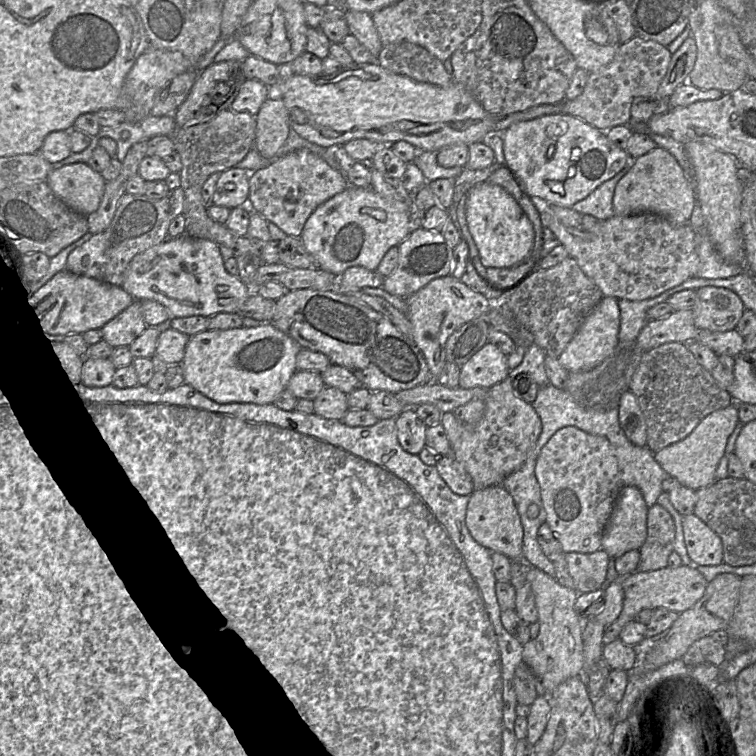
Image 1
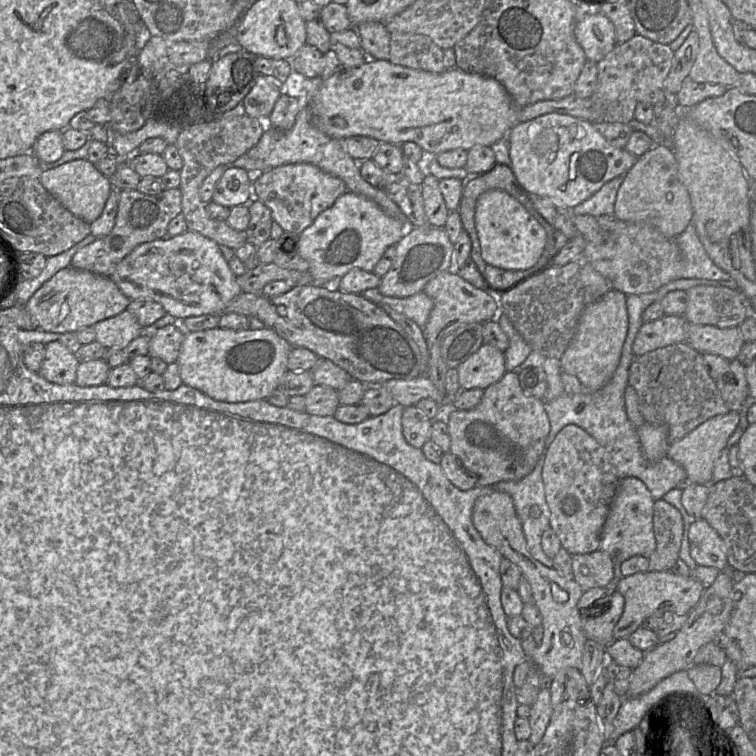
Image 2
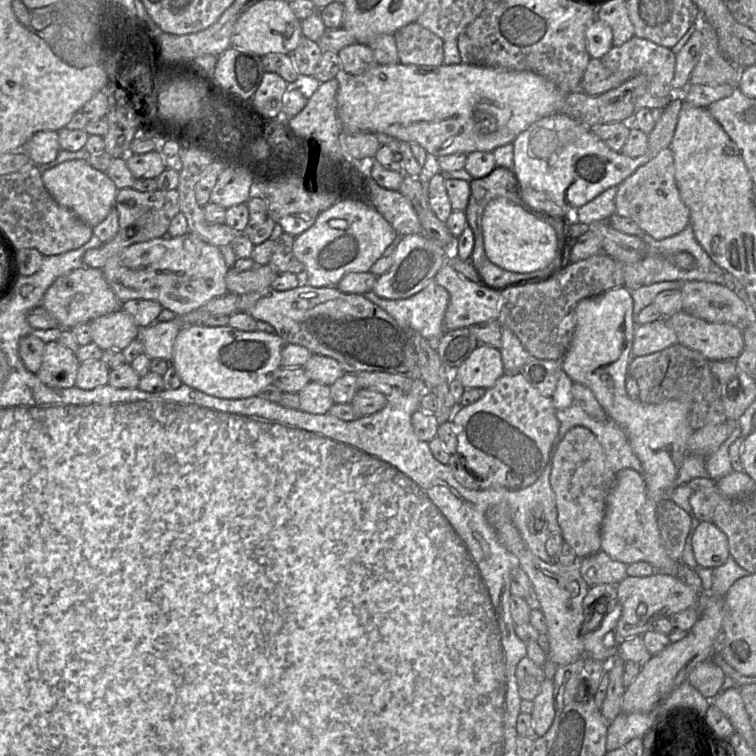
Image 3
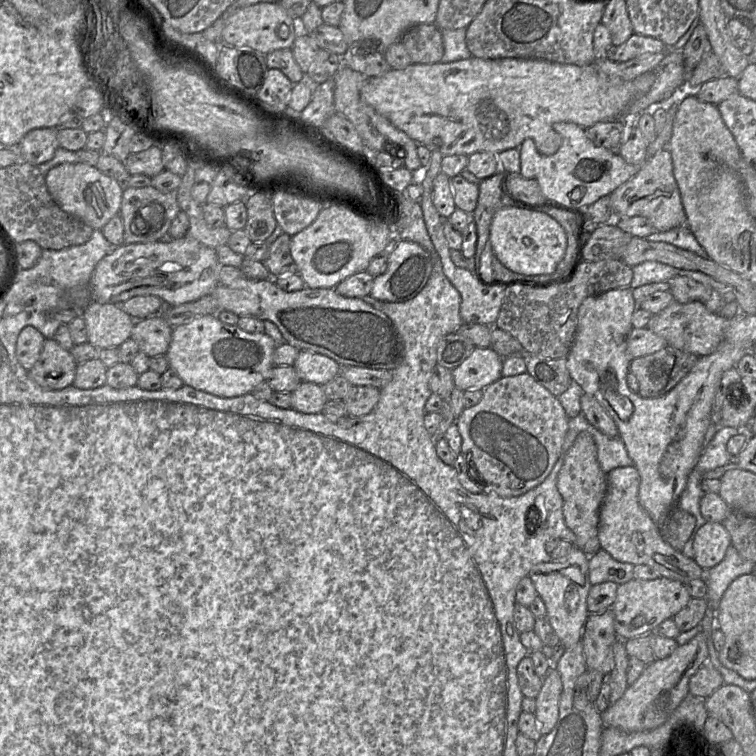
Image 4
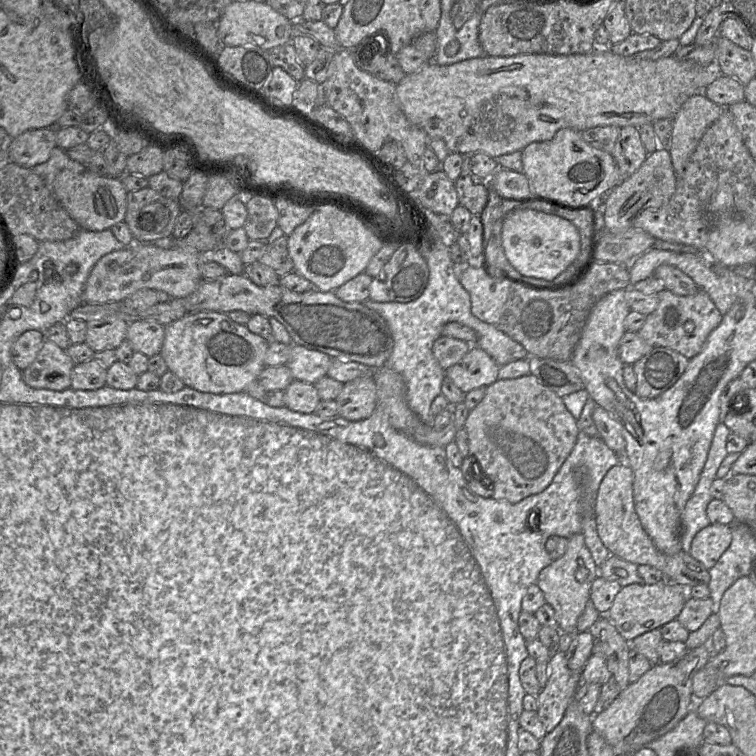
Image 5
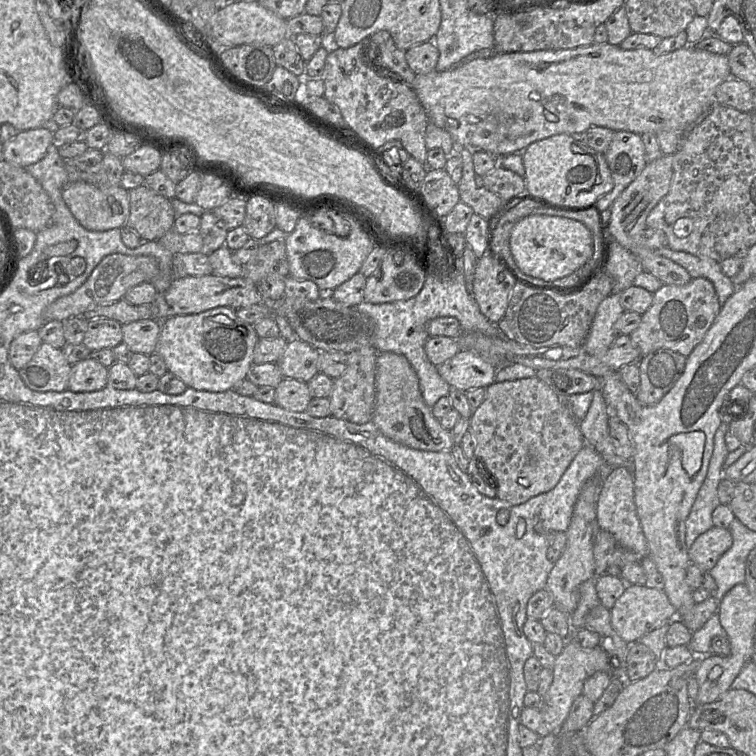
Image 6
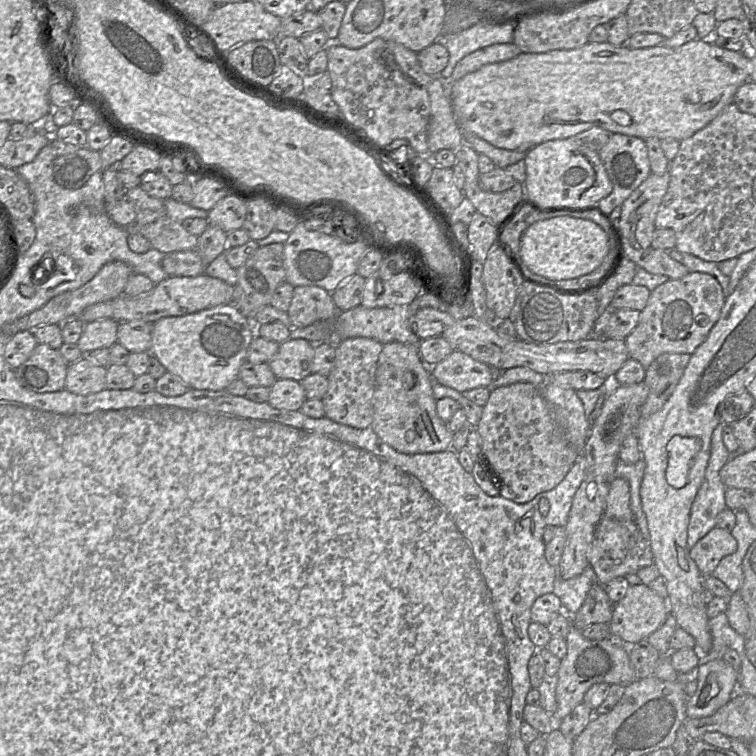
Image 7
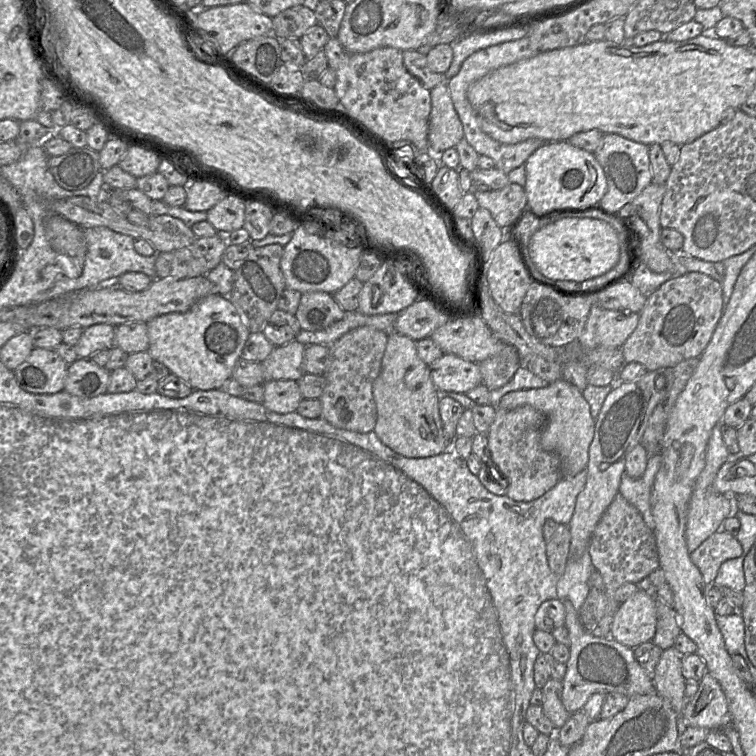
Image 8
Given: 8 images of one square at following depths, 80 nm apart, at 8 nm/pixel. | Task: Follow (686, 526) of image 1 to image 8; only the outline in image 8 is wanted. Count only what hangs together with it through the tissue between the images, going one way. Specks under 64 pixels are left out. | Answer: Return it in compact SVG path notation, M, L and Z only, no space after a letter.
M718 530L691 552L690 558L706 585L713 585L722 563L740 557L742 552L742 546L735 536Z

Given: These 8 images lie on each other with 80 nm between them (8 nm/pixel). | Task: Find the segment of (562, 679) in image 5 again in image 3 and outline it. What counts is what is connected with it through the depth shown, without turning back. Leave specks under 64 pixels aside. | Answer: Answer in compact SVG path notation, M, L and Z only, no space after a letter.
M544 679L541 683L540 690L533 699L531 716L536 735L543 736L549 730L555 717L553 679Z

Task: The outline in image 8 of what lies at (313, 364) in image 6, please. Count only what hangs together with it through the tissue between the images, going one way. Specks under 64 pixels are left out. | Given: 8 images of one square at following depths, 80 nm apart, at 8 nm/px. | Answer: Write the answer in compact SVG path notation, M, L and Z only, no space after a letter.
M297 340L276 346L262 361L265 382L271 380L298 381L304 374L303 354L306 345Z

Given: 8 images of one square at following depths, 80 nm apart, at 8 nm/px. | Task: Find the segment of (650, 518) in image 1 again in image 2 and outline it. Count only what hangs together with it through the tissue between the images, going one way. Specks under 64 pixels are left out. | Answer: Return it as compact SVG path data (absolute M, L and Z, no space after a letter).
M662 498L653 505L656 547L648 557L648 571L671 571L679 558L683 538L683 518L679 510Z

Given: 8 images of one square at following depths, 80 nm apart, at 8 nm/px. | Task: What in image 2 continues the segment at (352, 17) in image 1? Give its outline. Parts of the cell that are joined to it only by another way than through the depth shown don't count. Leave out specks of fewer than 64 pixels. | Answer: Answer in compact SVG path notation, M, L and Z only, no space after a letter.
M364 22L355 29L361 40L361 49L369 59L389 59L391 34L384 22Z

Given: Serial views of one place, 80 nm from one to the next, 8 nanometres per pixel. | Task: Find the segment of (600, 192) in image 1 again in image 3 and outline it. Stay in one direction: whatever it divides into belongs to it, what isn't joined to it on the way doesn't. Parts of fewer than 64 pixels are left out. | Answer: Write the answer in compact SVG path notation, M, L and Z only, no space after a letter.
M613 186L600 193L593 200L573 212L571 221L591 224L596 221L607 221L615 212L615 197L618 186Z

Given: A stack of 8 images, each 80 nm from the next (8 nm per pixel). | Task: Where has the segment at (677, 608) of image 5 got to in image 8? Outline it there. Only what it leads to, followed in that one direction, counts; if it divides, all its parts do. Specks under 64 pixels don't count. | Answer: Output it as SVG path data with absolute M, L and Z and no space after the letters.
M639 587L618 606L611 623L610 637L634 649L652 641L656 633L656 623L655 598Z

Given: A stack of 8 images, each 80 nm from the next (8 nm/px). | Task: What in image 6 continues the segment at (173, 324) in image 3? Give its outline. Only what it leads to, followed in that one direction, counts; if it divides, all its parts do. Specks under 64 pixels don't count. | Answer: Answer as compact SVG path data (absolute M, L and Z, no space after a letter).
M156 319L138 320L122 325L123 342L133 353L156 353L161 322Z

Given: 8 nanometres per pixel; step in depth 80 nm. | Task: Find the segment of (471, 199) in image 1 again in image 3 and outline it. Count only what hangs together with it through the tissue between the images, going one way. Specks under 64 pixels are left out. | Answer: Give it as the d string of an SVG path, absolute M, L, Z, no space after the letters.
M506 198L491 200L483 211L481 223L485 255L493 264L504 270L529 273L547 268L544 271L546 272L561 253L563 242L558 243L553 226Z

